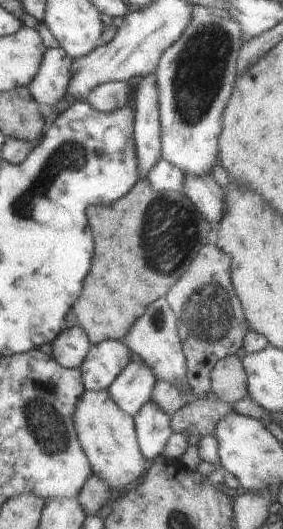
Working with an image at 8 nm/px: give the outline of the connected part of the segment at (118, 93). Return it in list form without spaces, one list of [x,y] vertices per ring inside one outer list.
[[[123,81],[103,83],[97,85],[87,95],[85,102],[89,103],[97,111],[101,111],[101,113],[111,113],[111,111],[115,111],[119,107],[125,107],[130,102],[128,99],[130,91],[129,85]]]

